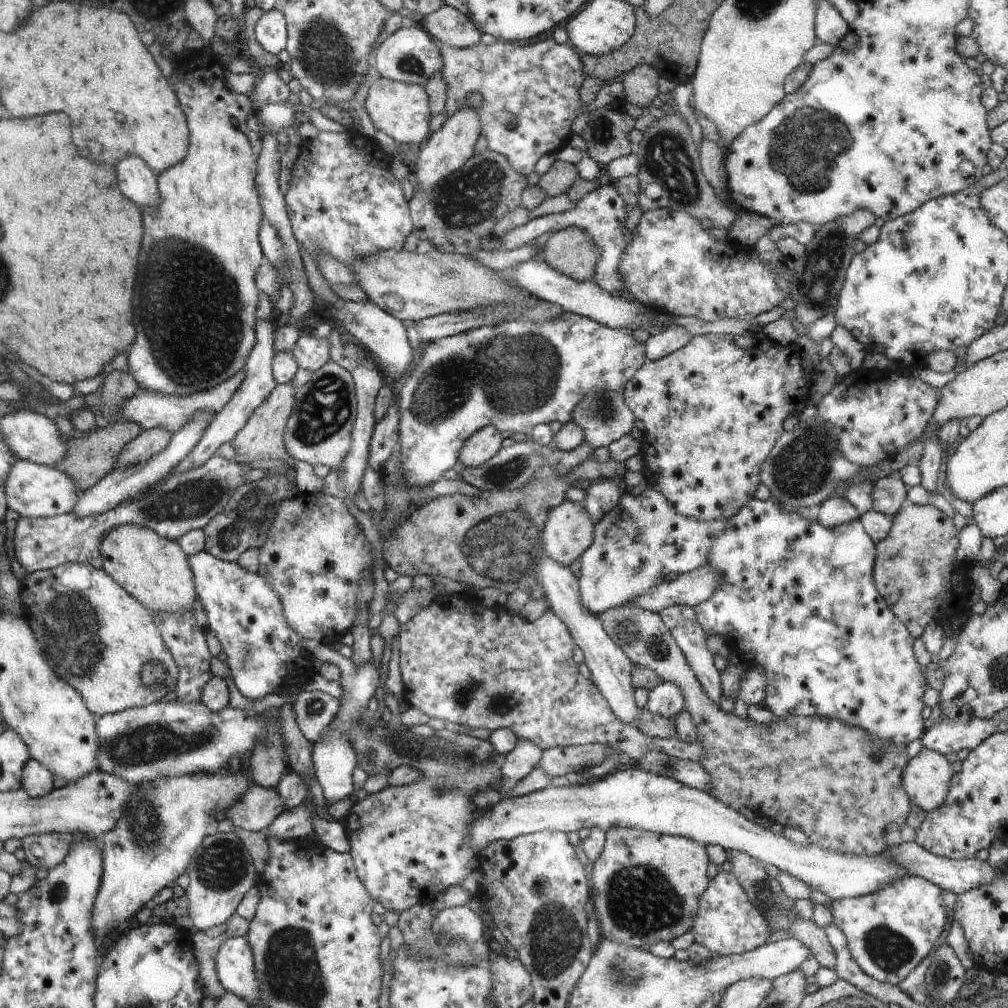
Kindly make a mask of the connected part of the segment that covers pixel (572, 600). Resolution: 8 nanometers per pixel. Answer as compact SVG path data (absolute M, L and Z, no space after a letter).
M548 556L539 559L534 572L537 584L543 588L549 608L564 623L564 626L567 626L575 645L583 652L583 662L586 663L592 674L591 680L599 687L616 716L625 723L635 724L640 708L636 704L635 688L631 683L631 672L634 664L606 634L597 615L584 606L579 589L579 580L568 567L560 566Z

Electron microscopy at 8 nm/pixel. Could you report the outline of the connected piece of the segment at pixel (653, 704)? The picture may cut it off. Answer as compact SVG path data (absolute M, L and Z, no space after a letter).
M659 681L648 693L646 710L651 713L674 720L677 714L685 708L685 698L679 686L670 681Z

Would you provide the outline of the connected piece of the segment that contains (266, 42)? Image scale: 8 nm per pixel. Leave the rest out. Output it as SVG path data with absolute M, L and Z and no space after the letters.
M272 9L264 11L255 25L258 44L276 56L287 48L287 23L283 11Z

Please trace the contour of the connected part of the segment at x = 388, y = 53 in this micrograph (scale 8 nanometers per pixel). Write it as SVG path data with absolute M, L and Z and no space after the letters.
M420 25L416 28L401 27L377 46L373 62L381 77L424 86L426 79L443 66L439 49L434 38Z

